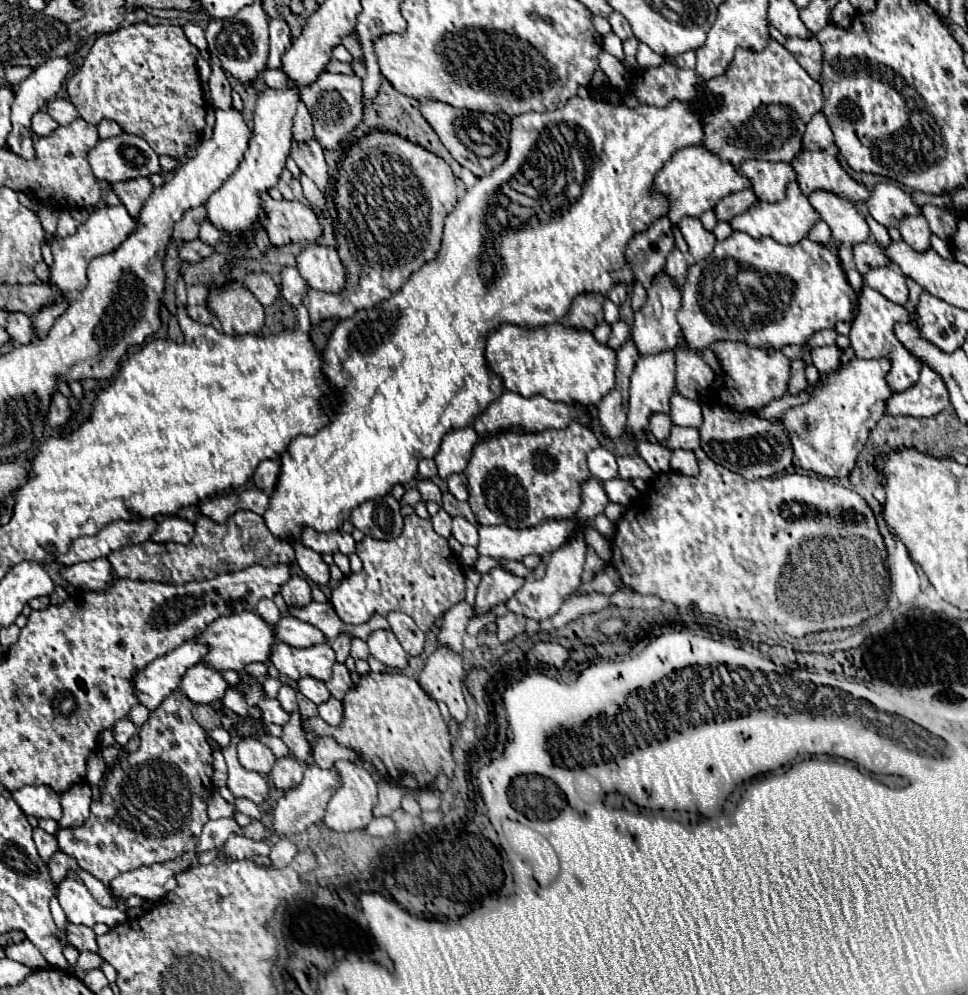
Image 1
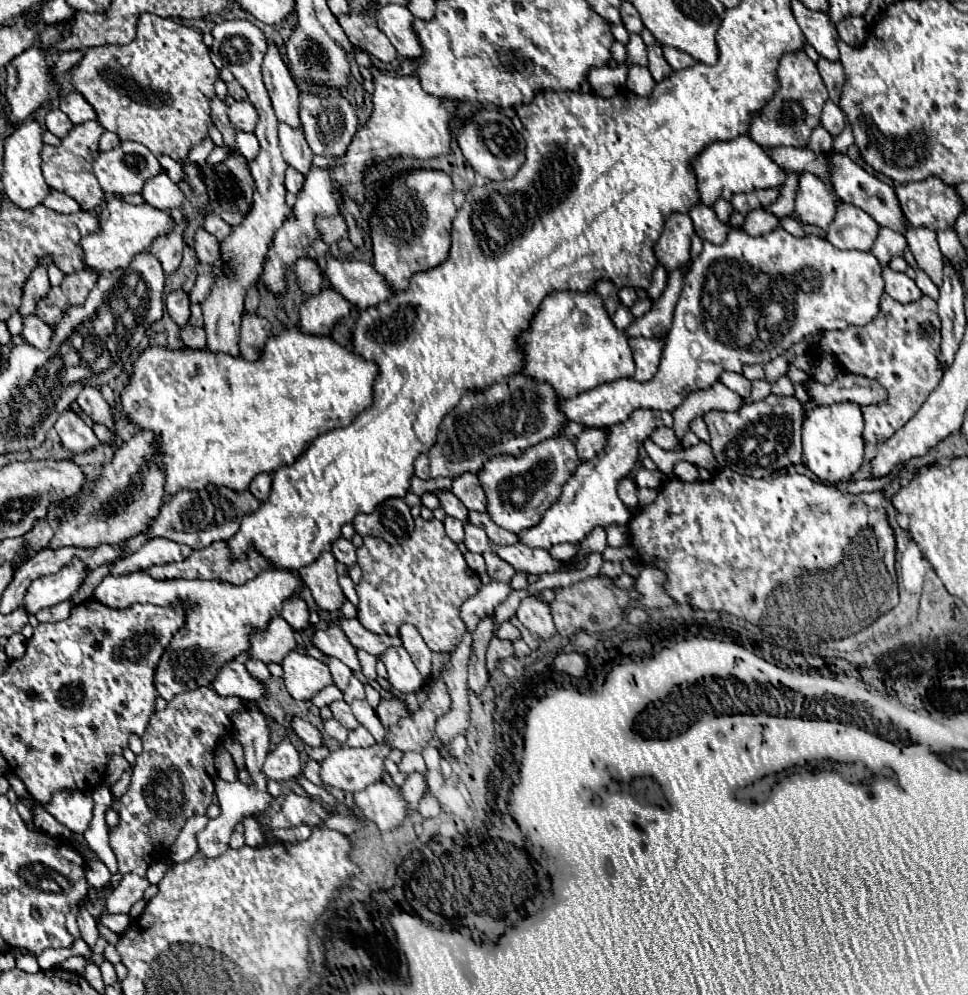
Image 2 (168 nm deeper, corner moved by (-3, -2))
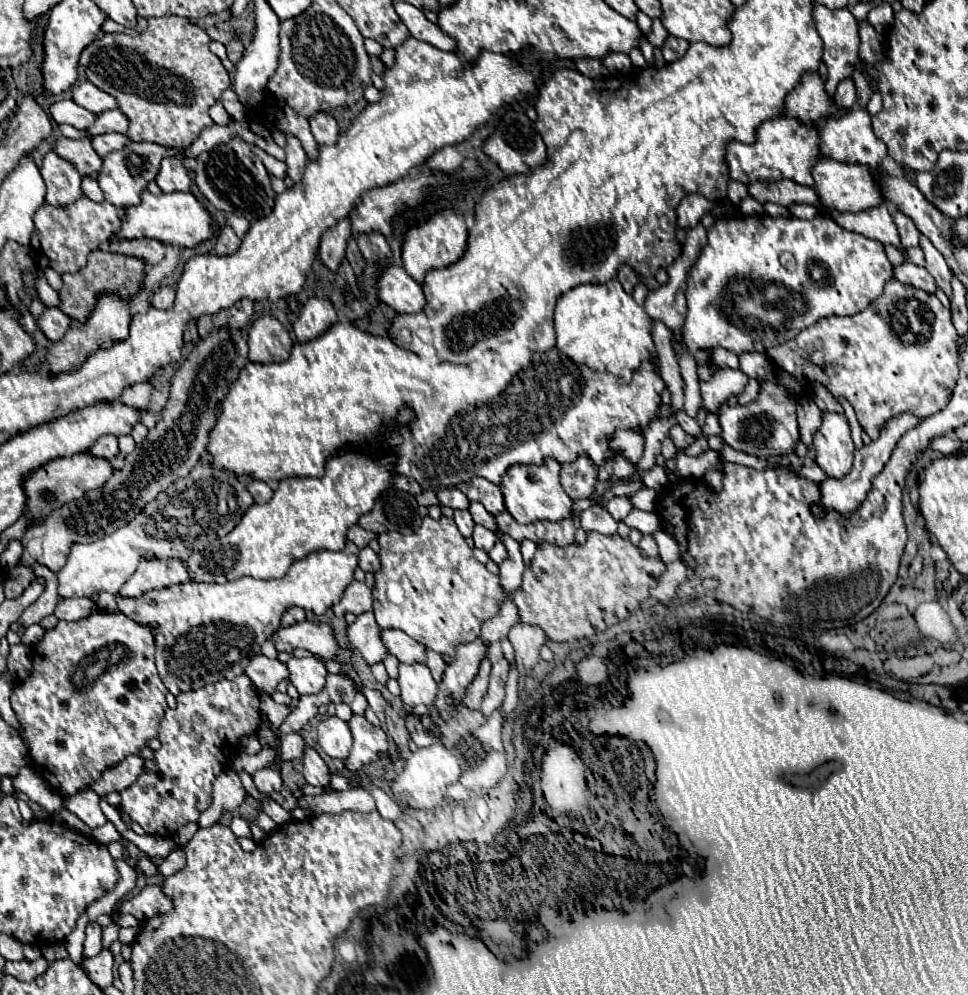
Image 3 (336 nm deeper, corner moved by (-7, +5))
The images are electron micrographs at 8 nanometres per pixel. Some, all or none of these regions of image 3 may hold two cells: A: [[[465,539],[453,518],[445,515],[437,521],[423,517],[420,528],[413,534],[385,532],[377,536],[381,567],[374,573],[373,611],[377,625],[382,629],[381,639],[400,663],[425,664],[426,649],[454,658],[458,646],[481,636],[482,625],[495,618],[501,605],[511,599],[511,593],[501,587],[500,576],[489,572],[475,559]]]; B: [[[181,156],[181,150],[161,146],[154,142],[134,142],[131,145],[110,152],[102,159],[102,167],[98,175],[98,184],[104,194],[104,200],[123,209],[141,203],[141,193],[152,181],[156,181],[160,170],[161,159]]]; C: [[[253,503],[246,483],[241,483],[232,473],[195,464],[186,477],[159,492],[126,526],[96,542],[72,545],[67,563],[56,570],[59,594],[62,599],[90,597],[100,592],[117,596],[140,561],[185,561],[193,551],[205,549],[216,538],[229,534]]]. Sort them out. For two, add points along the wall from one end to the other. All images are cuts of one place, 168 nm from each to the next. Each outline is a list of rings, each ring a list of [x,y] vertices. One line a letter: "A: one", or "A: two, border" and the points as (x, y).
A: two, border (382, 629), (401, 629), (426, 648)
B: one
C: one

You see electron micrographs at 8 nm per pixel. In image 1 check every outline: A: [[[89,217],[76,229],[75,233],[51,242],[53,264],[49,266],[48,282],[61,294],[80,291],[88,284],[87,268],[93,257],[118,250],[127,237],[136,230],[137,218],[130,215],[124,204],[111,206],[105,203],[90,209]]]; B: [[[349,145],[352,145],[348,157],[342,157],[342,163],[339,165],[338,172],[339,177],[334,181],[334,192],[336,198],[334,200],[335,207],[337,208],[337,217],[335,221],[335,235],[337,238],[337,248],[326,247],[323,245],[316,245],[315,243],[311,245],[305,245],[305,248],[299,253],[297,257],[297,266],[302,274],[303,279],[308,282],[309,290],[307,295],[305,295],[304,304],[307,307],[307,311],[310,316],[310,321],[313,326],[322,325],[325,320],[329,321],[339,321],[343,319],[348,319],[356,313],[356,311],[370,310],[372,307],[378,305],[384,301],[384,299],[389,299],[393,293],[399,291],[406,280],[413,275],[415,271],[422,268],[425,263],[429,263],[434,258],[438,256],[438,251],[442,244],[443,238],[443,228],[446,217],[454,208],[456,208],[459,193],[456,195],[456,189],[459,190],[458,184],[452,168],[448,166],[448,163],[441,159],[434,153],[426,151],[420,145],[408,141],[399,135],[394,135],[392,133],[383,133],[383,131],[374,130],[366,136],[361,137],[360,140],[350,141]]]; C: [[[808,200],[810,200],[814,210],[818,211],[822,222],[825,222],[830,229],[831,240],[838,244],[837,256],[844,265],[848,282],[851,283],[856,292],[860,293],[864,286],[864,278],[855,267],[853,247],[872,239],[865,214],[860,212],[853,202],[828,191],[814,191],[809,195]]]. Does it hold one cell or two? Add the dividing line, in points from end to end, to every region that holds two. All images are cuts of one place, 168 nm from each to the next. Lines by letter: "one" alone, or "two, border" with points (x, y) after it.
A: one
B: two, border (337, 248), (337, 254), (346, 269), (344, 286), (337, 292), (309, 288)
C: one

